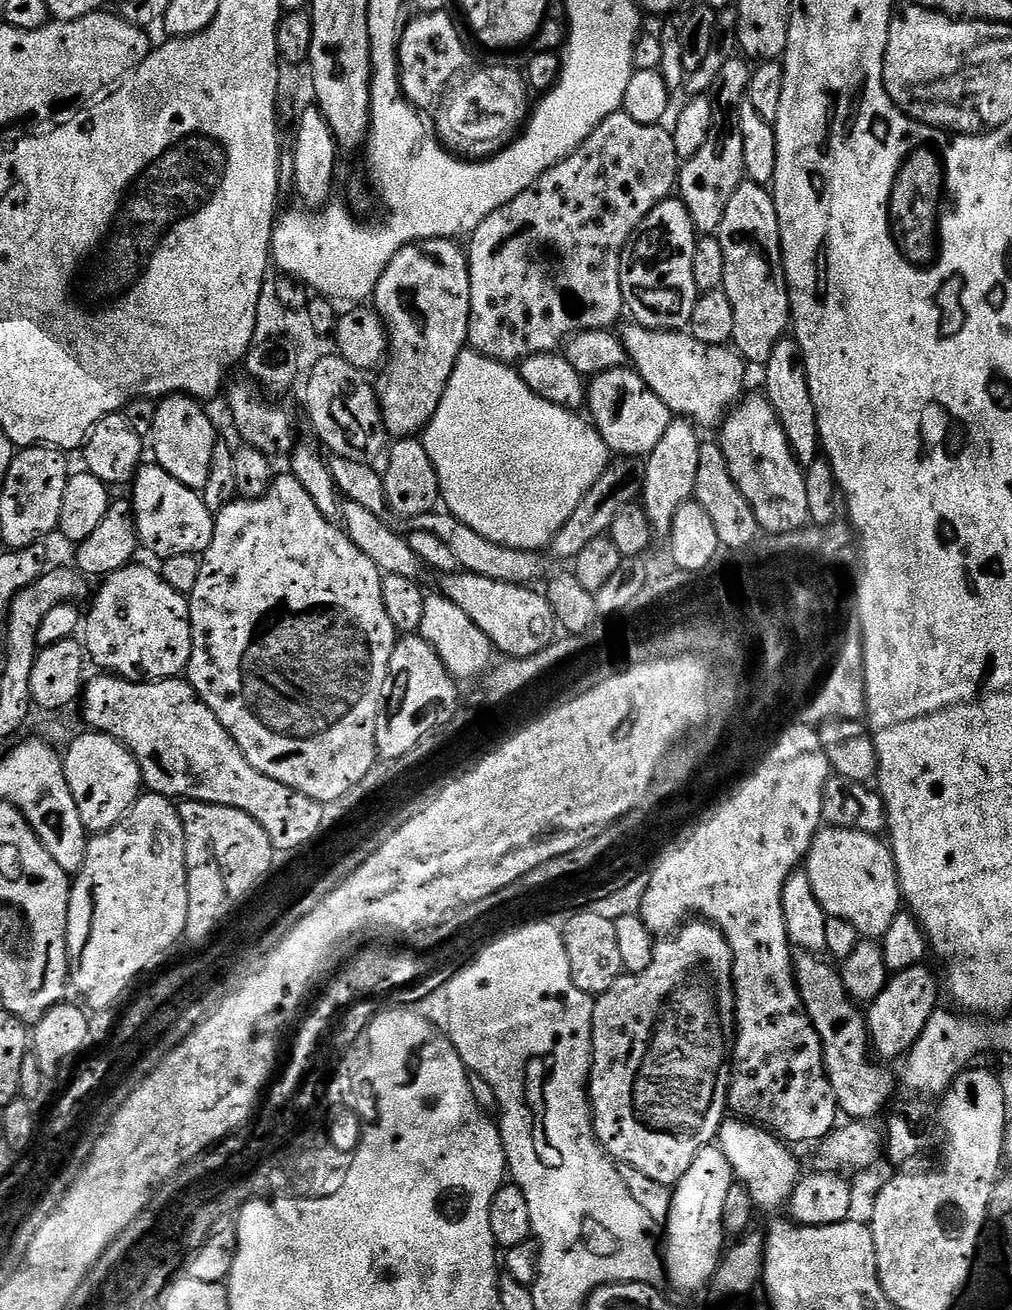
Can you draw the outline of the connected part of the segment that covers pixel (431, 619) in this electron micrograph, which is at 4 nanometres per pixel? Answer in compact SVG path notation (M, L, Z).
M442 594L435 595L425 595L422 622L418 634L435 650L438 658L442 658L446 670L457 681L463 682L463 680L472 679L475 681L484 676L493 663L494 649L490 638L486 638L486 634L482 634L482 630L478 630L478 626L474 626L474 622L470 622L470 618L466 618L466 613L458 610L458 606L454 606L454 602L450 602L450 598L446 598Z

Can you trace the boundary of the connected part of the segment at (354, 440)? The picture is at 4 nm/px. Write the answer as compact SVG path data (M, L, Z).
M339 354L324 356L308 376L308 389L304 404L308 407L310 427L320 438L320 443L333 457L350 462L375 465L376 459L385 455L390 437L380 413L376 389L361 369L346 362Z

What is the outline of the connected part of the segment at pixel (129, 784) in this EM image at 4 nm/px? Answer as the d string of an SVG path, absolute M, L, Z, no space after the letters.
M95 730L81 731L67 745L66 751L62 756L66 782L70 786L70 794L74 794L85 828L92 834L110 830L142 795L140 767L132 757L132 751L112 736Z

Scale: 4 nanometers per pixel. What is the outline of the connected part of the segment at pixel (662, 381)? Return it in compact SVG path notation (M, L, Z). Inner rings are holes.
M629 323L629 328L622 332L622 343L631 367L640 373L641 378L666 402L666 406L677 417L691 420L697 426L703 424L719 425L729 411L739 405L745 395L743 359L731 347L706 346L698 342L687 331L657 332L650 328L643 328L641 324Z

